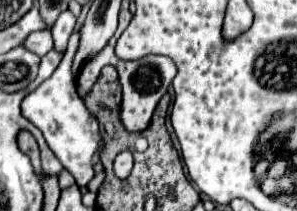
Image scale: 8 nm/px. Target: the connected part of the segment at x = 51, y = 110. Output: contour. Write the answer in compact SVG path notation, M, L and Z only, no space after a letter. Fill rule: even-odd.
M76 30L70 36L68 50L60 66L56 68L56 72L22 100L22 114L34 126L40 128L50 150L58 156L62 166L76 178L76 184L84 188L94 178L94 164L100 160L100 150L102 150L102 134L100 134L100 124L96 116L88 112L84 102L78 98L76 86L74 86L72 60L74 60L74 52L78 50L78 32L80 30Z

